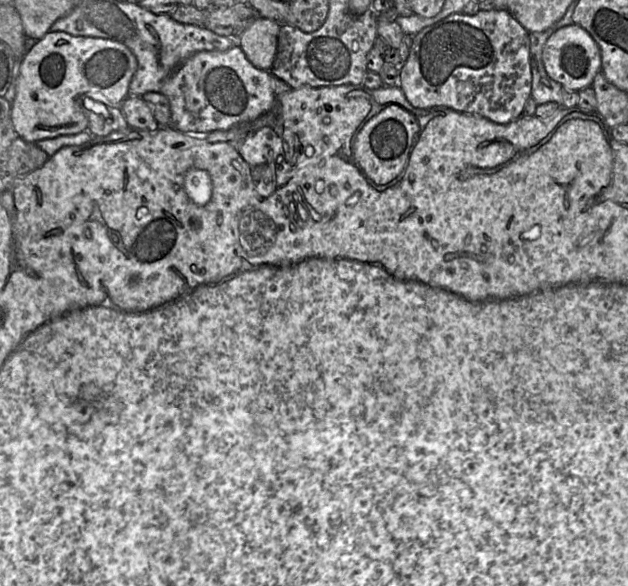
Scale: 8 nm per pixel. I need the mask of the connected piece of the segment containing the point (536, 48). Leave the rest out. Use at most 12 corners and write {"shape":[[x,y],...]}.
{"shape":[[553,26],[531,37],[530,96],[539,104],[561,106],[562,85],[542,61]]}

